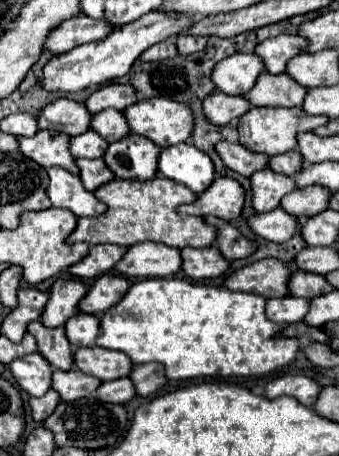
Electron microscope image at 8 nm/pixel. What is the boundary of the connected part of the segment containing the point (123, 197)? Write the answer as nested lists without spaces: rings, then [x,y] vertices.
[[[155,176],[153,180],[111,180],[101,186],[95,196],[107,204],[107,212],[97,218],[79,218],[75,232],[67,238],[67,244],[89,242],[89,244],[119,244],[133,246],[139,242],[163,242],[167,246],[183,249],[184,247],[207,248],[215,244],[217,230],[199,216],[181,218],[177,206],[197,200],[197,194],[179,182]]]

